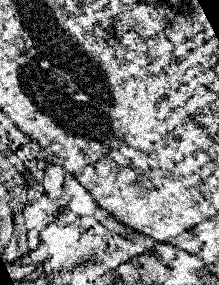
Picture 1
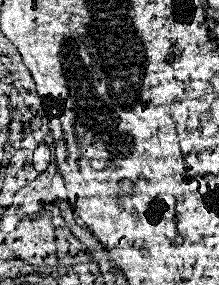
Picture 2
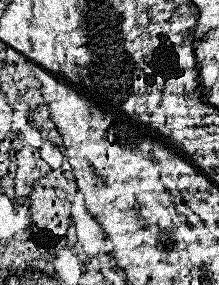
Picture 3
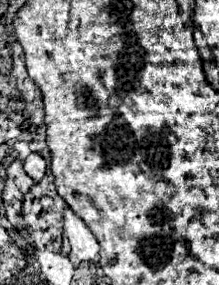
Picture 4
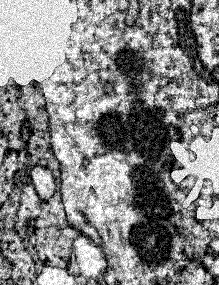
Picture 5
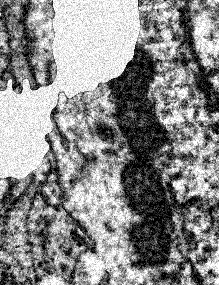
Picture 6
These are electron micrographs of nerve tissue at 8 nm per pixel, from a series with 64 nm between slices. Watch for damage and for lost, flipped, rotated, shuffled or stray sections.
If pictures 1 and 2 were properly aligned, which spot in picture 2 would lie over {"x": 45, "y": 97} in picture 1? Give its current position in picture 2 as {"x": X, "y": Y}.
{"x": 71, "y": 74}

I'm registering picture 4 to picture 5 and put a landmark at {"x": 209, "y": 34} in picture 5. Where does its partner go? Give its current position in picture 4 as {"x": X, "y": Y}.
{"x": 208, "y": 44}

